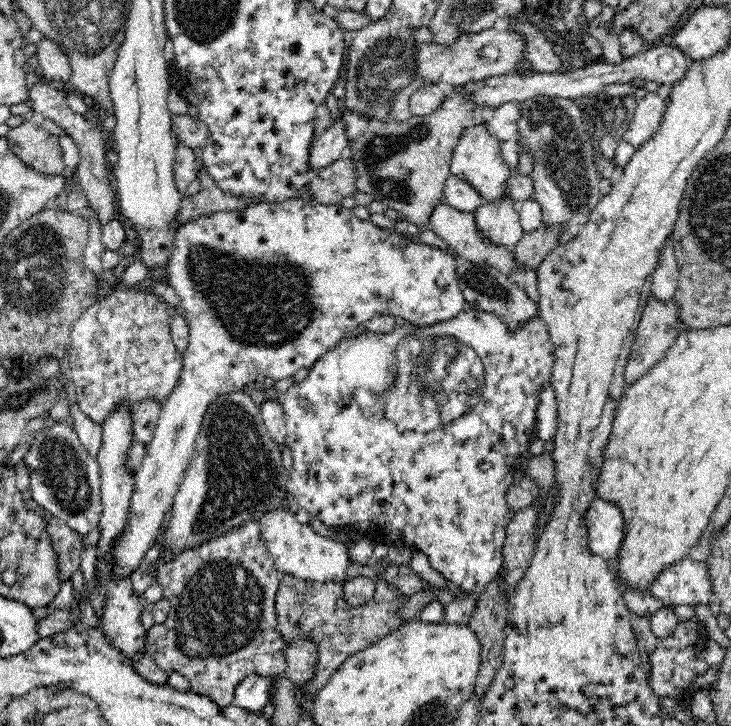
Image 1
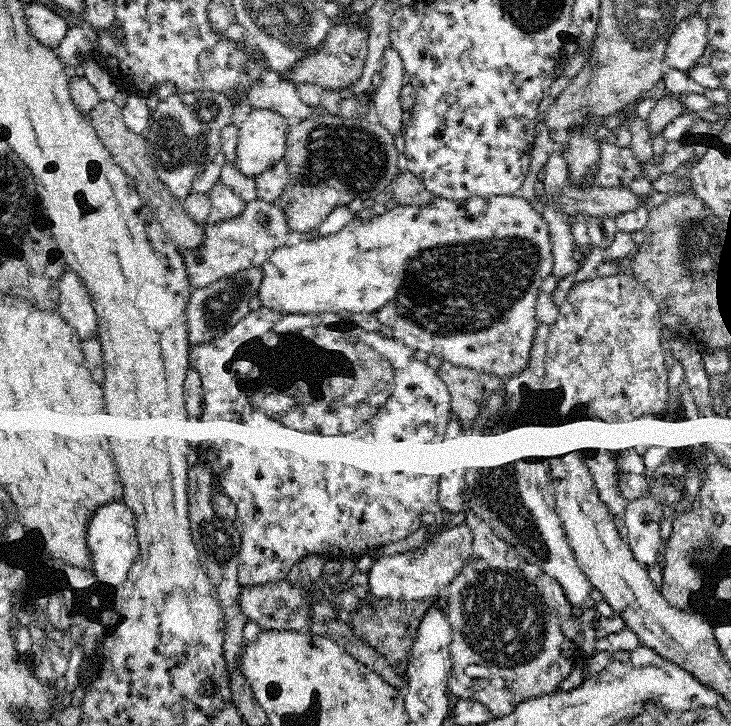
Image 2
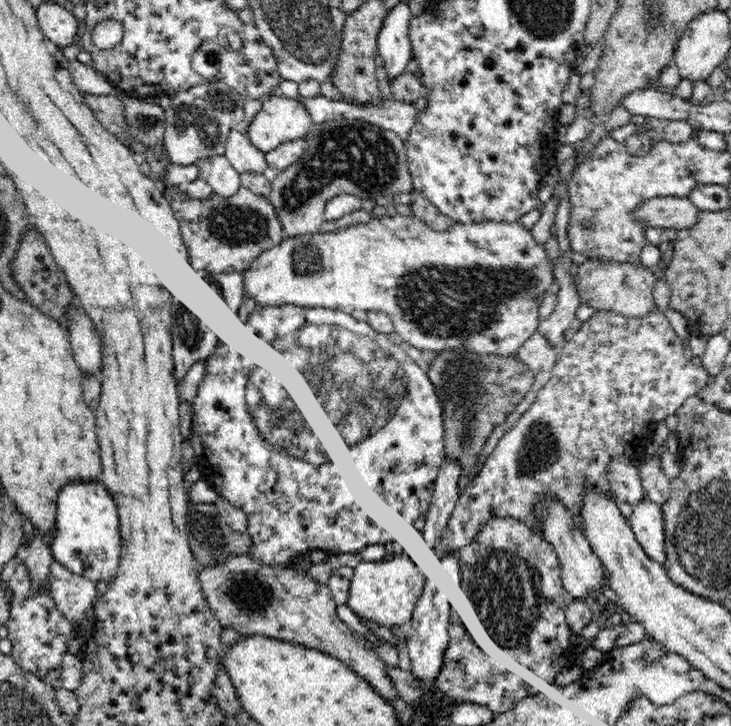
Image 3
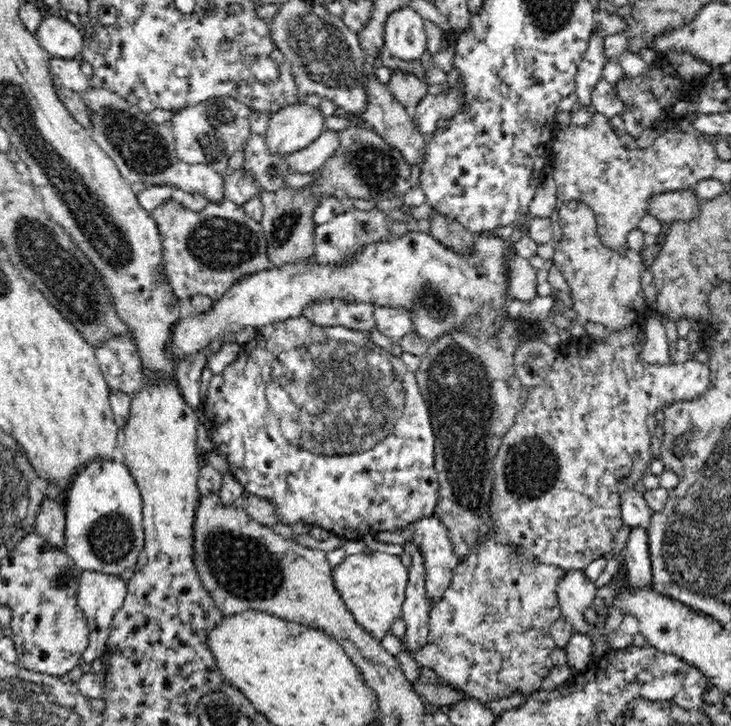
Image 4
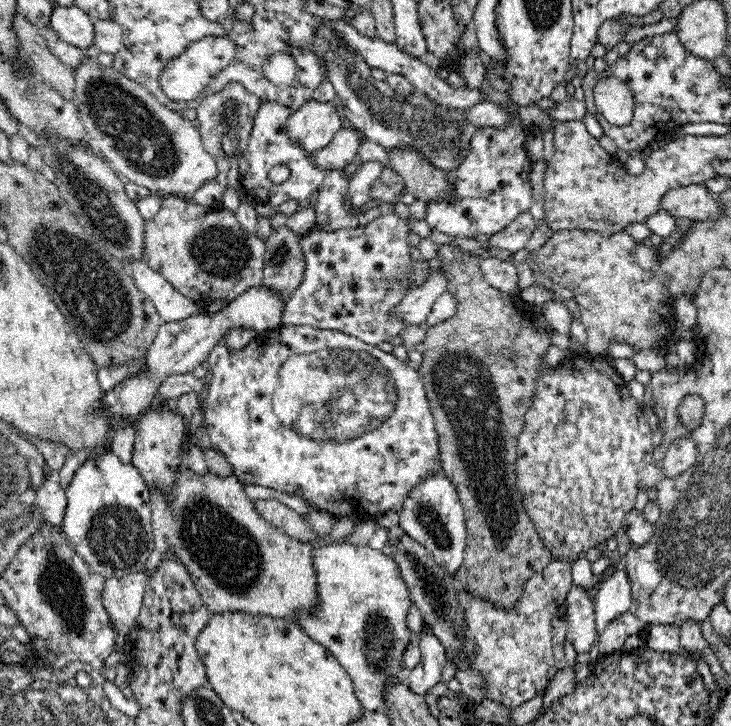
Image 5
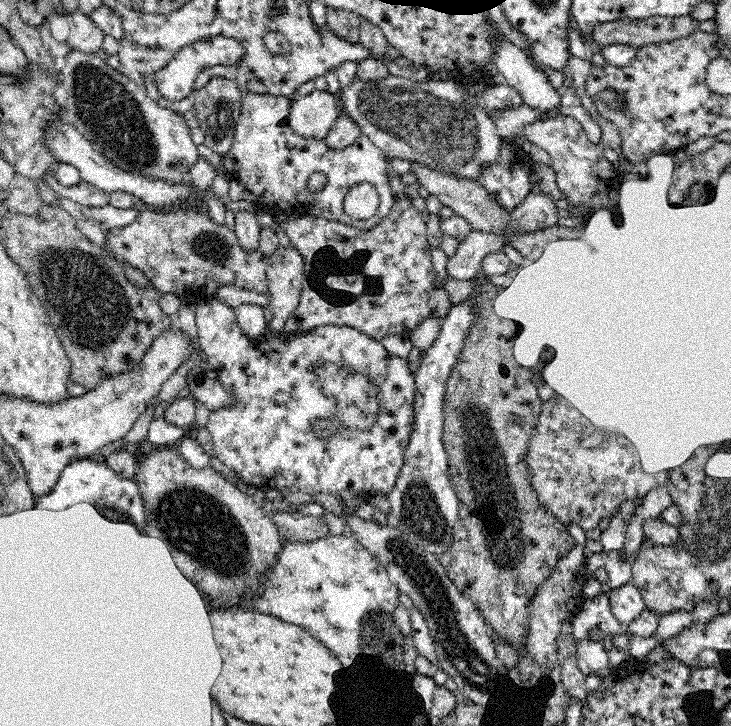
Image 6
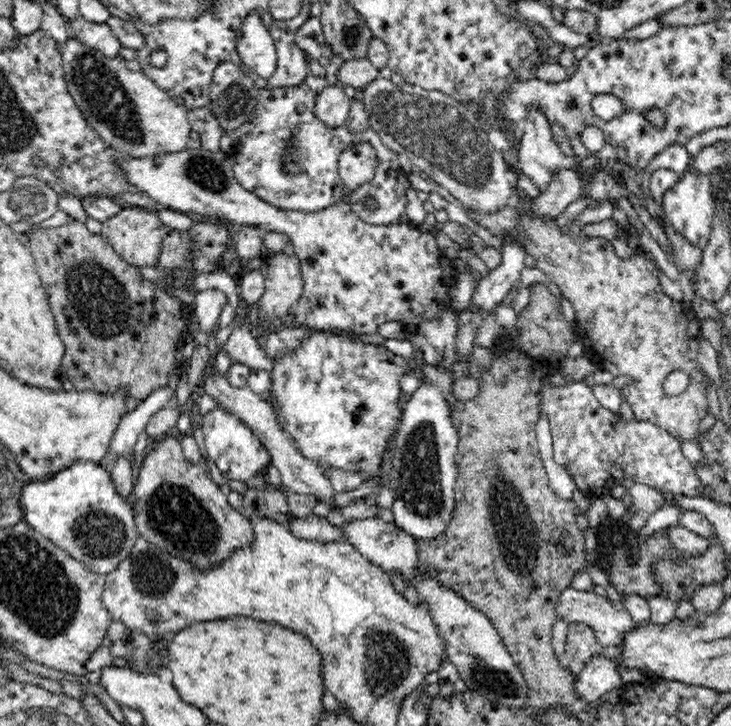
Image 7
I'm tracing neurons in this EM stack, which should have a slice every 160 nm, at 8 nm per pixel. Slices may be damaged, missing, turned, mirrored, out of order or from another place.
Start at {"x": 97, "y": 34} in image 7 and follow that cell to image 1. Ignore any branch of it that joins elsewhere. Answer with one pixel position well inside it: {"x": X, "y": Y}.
{"x": 711, "y": 29}

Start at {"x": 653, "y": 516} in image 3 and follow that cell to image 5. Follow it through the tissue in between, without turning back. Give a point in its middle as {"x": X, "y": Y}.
{"x": 614, "y": 596}

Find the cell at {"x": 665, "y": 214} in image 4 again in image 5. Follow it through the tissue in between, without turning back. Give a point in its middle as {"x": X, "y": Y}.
{"x": 697, "y": 202}

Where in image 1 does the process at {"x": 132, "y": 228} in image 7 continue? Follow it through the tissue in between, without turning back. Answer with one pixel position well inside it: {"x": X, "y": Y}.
{"x": 458, "y": 230}

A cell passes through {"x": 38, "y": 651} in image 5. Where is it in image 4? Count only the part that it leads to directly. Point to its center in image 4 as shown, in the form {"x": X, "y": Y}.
{"x": 41, "y": 585}

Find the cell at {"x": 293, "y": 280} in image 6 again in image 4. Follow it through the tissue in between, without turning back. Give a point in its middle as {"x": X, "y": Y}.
{"x": 364, "y": 168}

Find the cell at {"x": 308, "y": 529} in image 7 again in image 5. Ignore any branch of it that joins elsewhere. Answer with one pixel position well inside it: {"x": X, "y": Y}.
{"x": 276, "y": 514}

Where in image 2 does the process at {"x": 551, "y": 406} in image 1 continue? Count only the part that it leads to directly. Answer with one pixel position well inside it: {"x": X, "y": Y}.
{"x": 194, "y": 398}

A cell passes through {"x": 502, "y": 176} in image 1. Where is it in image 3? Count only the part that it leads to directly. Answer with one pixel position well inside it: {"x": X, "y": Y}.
{"x": 280, "y": 121}

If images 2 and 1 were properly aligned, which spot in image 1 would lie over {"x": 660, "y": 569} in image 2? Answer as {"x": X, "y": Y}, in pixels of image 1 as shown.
{"x": 70, "y": 559}

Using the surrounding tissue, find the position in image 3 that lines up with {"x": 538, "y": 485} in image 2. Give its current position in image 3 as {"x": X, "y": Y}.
{"x": 541, "y": 459}

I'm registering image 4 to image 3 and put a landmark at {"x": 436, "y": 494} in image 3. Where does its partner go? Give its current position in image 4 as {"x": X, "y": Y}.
{"x": 430, "y": 507}

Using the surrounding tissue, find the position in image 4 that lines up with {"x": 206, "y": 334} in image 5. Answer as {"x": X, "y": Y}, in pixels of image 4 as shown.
{"x": 205, "y": 330}

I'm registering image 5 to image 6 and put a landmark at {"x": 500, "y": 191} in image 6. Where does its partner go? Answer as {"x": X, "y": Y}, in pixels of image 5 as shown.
{"x": 495, "y": 198}

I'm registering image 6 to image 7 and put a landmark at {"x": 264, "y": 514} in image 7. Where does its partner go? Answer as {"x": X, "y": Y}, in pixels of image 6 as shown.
{"x": 276, "y": 509}

